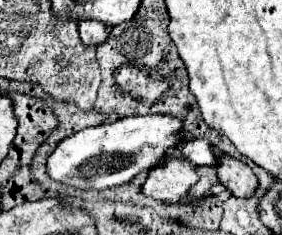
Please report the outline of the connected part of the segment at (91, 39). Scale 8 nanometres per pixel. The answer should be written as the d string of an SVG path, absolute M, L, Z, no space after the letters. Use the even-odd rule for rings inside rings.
M95 20L79 22L79 32L81 32L81 42L85 48L101 46L107 40L107 26L99 24Z

